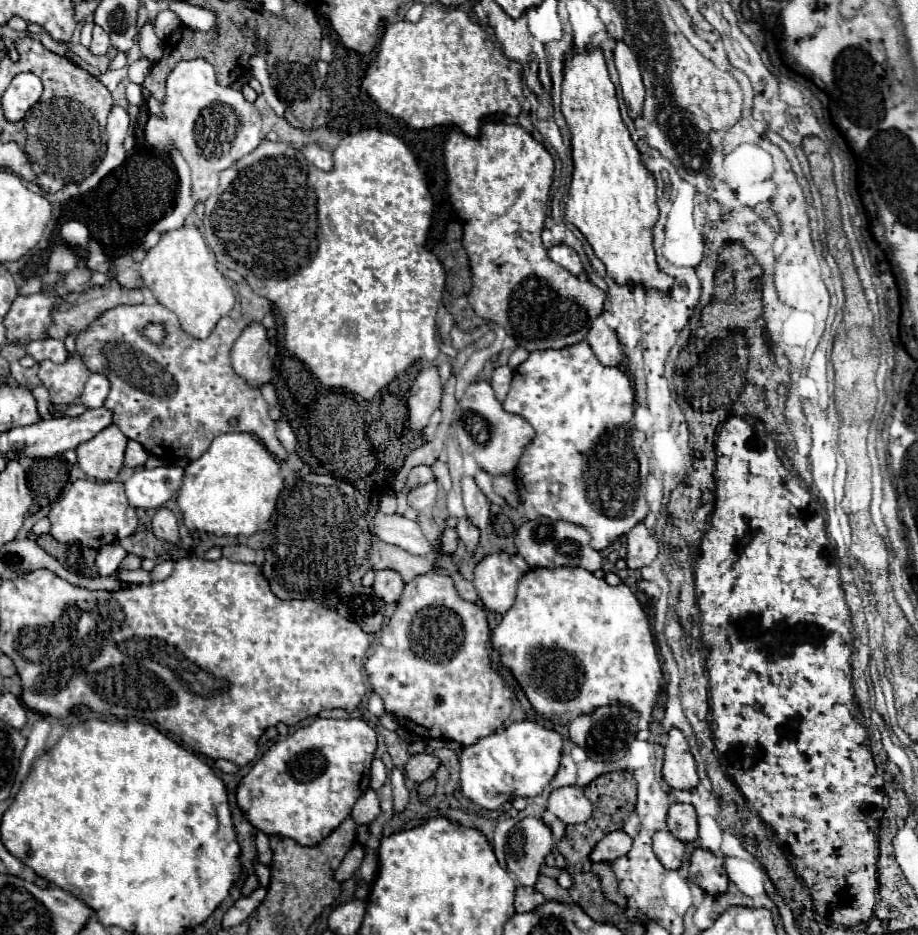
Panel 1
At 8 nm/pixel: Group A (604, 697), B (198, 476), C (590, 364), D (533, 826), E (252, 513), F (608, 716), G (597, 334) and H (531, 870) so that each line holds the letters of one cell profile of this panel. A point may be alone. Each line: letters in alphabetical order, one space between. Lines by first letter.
A
B E
C
D H
F
G

